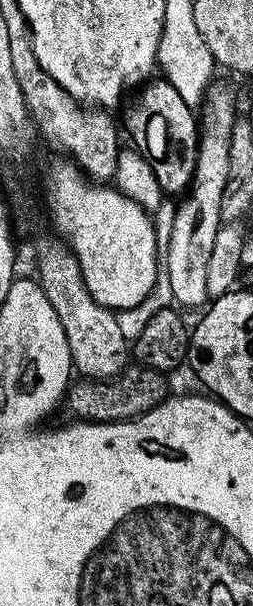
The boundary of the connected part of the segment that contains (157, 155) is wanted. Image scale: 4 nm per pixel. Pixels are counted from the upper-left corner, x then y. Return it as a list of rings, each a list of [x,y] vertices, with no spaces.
[[[162,76],[148,81],[139,92],[139,103],[127,110],[127,130],[135,141],[132,142],[134,149],[147,159],[149,168],[153,168],[153,176],[164,195],[182,195],[191,185],[199,155],[196,113],[185,104],[185,100],[181,100],[177,88],[173,88],[173,84],[169,84]]]

